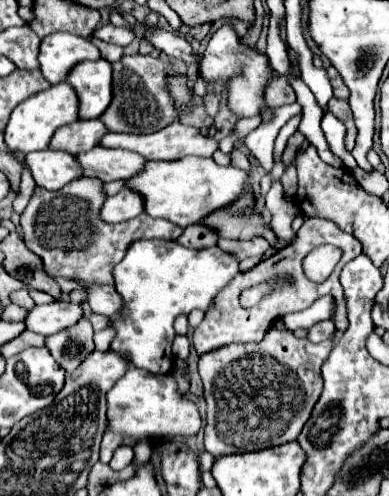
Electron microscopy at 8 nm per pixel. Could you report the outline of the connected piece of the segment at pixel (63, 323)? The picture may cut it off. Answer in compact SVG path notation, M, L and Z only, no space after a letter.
M56 300L52 304L34 306L28 314L26 328L42 336L52 336L78 324L82 316L84 316L84 310L80 304Z

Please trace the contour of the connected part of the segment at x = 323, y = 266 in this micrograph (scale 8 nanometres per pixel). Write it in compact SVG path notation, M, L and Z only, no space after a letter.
M318 248L312 250L306 258L304 258L304 272L310 280L314 282L322 282L326 280L334 266L340 262L342 258L342 250L340 248Z

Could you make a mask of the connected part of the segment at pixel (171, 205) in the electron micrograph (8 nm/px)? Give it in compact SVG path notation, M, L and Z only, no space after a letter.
M188 156L174 162L148 162L140 176L128 180L128 188L136 188L144 196L146 214L166 218L180 228L200 222L210 212L234 204L250 184L250 174L234 166L220 166L212 158Z

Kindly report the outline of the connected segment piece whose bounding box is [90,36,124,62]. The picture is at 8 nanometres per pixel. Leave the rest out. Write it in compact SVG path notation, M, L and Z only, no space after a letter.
M94 36L90 38L98 48L100 48L100 52L102 52L102 58L106 58L108 62L118 62L120 58L122 58L122 52L124 52L124 48L122 46L114 46L114 44L106 44L106 42L100 42L100 40L96 40Z

